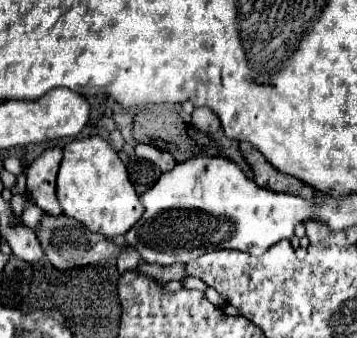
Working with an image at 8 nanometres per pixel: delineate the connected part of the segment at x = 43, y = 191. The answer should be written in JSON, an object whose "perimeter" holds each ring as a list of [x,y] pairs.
{"perimeter":[[[54,147],[44,151],[36,161],[28,165],[26,171],[26,193],[32,203],[36,203],[48,215],[62,215],[56,199],[56,175],[62,161],[62,149]]]}

